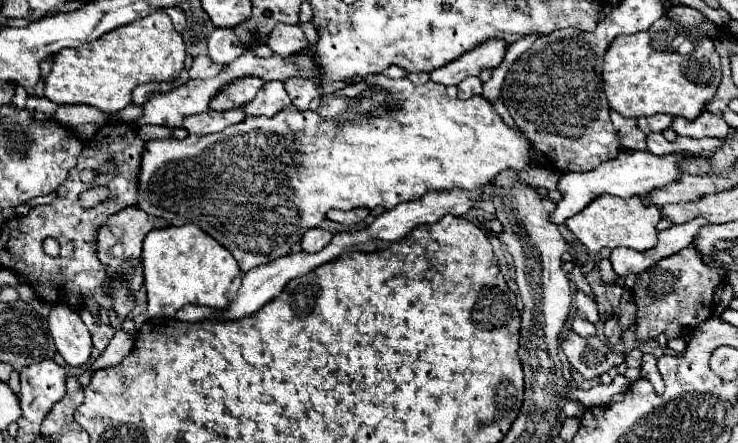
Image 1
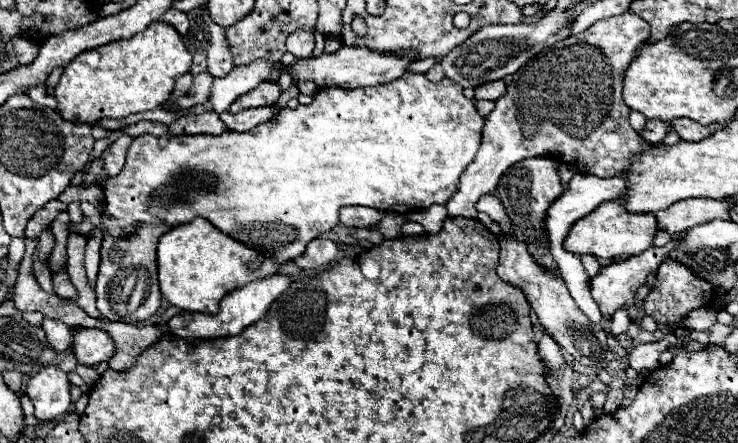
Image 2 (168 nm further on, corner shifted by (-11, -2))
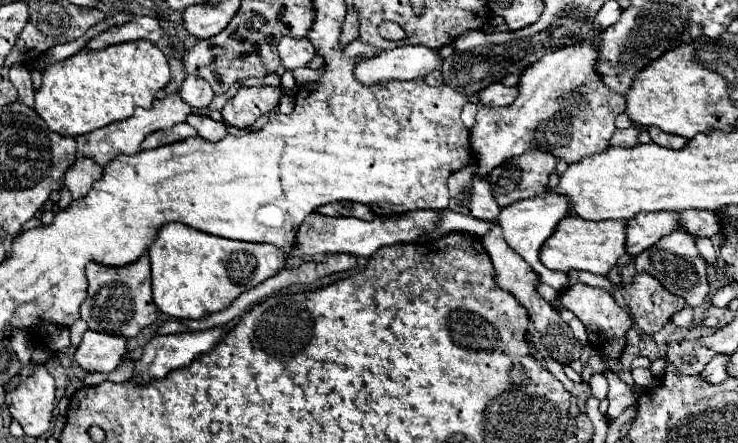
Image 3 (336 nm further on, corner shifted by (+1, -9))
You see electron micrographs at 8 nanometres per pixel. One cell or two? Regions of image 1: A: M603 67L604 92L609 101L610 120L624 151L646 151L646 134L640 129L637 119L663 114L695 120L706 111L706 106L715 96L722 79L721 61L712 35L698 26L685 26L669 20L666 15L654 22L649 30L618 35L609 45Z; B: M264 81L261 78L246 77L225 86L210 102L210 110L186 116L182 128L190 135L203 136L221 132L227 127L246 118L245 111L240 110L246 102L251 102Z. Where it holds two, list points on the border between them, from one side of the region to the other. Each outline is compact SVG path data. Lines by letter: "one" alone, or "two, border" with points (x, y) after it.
A: two, border (610, 109), (623, 115), (636, 119)
B: two, border (240, 108), (225, 110), (210, 109)

